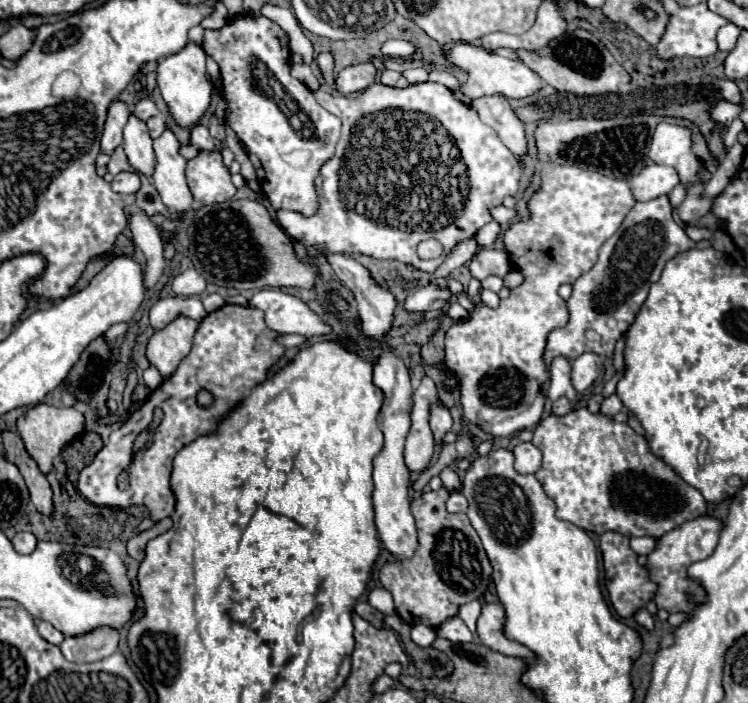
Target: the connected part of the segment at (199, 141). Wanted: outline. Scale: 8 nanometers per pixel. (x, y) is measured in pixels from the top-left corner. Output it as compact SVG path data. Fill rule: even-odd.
M198 123L196 127L190 127L190 145L196 147L198 151L220 151L220 141L210 137L206 125Z

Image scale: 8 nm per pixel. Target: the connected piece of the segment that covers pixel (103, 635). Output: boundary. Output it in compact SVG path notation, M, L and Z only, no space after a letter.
M98 627L78 637L66 637L60 645L62 655L74 663L92 663L112 655L118 649L118 631Z

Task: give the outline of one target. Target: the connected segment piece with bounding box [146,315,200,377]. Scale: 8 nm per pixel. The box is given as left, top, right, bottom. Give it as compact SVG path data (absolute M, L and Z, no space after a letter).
M178 315L172 323L168 323L162 331L156 331L146 349L146 357L150 365L158 367L162 377L174 373L178 363L190 353L194 333L198 329L198 321Z

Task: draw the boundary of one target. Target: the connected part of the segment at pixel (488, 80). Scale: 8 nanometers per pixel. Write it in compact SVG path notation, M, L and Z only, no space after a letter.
M456 43L456 45L448 47L448 51L444 51L444 57L450 65L468 73L468 85L472 85L472 89L466 89L466 95L470 99L494 95L494 93L504 95L508 99L520 99L520 97L528 97L528 95L536 93L544 85L544 81L524 63L500 57L494 51L488 51L488 49L472 45L472 43Z

